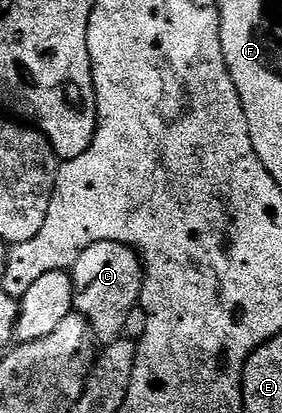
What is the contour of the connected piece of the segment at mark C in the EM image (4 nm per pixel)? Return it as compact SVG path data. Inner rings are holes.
M95 240L84 245L71 269L73 278L73 307L76 315L87 318L102 345L122 339L127 314L141 303L141 288L145 270L140 256L133 248L119 242Z

